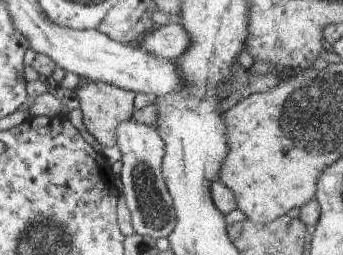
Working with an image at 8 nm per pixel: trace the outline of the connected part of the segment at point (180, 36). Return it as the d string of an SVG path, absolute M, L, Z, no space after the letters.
M177 21L158 25L145 34L137 43L145 51L156 57L170 59L180 56L189 47L189 34Z

